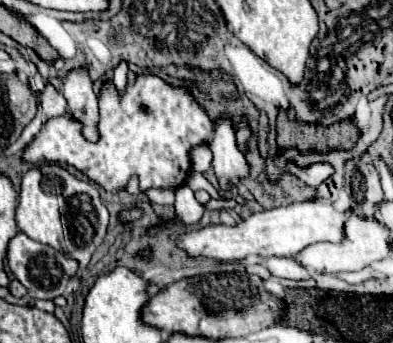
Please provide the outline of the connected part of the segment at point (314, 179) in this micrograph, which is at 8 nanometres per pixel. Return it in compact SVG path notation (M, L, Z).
M289 161L289 163L287 163L287 171L289 171L291 175L295 175L301 183L305 183L307 187L313 187L313 189L319 187L327 177L333 175L333 167L331 167L329 163L325 163L325 161L313 163L313 165L309 165L309 167L299 167L297 163Z

